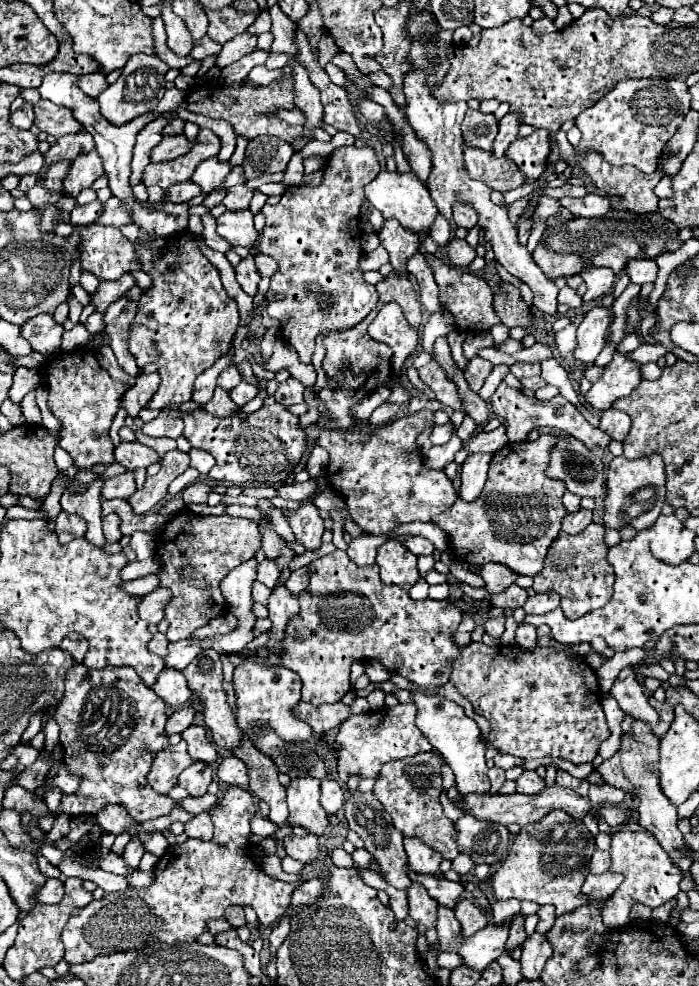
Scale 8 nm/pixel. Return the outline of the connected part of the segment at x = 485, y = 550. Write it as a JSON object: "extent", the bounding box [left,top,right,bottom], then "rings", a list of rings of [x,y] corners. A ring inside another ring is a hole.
{"extent":[431,434,567,576],"rings":[[[541,434],[535,442],[517,442],[517,444],[503,446],[501,450],[493,454],[489,478],[485,484],[485,492],[481,494],[481,500],[465,502],[457,498],[457,502],[449,510],[445,510],[441,516],[435,516],[431,520],[433,524],[437,524],[441,530],[449,534],[451,550],[459,560],[465,560],[475,566],[481,566],[487,562],[501,562],[513,568],[513,572],[525,574],[525,576],[535,576],[537,572],[541,572],[545,556],[547,556],[547,548],[557,538],[561,530],[561,520],[567,514],[565,506],[561,504],[561,496],[567,490],[565,484],[545,474],[549,466],[551,450],[559,444],[559,440],[561,440],[559,434]]]}

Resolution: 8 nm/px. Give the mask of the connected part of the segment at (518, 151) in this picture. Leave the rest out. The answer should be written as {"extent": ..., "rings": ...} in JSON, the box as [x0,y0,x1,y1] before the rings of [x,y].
{"extent":[505,130,549,178],"rings":[[[535,130],[533,134],[525,138],[517,138],[511,142],[511,146],[505,152],[517,168],[527,176],[527,178],[539,178],[543,172],[543,166],[547,162],[549,154],[549,132],[545,130]]]}

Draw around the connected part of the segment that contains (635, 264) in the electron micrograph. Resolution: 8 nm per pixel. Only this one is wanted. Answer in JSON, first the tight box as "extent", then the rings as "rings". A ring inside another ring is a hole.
{"extent":[625,260,657,284],"rings":[[[631,260],[625,268],[633,284],[645,284],[645,282],[655,282],[657,278],[657,262],[655,260]]]}

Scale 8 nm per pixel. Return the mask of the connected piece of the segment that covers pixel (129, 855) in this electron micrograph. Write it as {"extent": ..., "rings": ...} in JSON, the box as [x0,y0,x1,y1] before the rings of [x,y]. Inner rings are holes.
{"extent":[123,840,145,870],"rings":[[[131,840],[131,842],[125,846],[125,850],[123,850],[123,860],[125,860],[125,864],[135,870],[135,868],[139,866],[139,860],[141,860],[143,852],[145,852],[145,850],[141,850],[141,842],[139,842],[139,840]]]}

